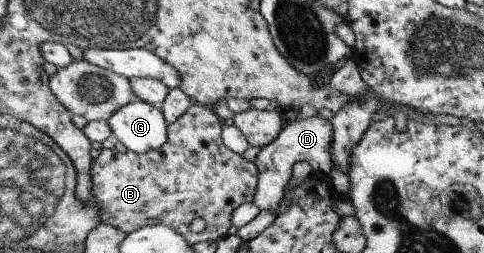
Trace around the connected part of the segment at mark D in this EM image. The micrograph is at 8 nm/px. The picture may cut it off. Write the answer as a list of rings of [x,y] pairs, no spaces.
[[[314,115],[305,119],[296,119],[284,129],[270,144],[264,145],[255,158],[255,165],[258,167],[257,187],[254,193],[253,202],[260,210],[275,211],[280,206],[280,201],[283,199],[286,185],[289,183],[294,163],[298,161],[308,161],[311,167],[316,172],[325,172],[328,174],[333,167],[331,162],[331,153],[328,148],[331,148],[333,139],[333,126],[330,119],[322,117],[322,115]]]

